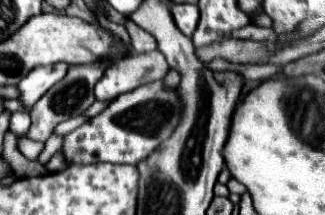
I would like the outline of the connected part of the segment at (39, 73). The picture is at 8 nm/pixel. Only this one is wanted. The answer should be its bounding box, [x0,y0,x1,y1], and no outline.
[16,63,68,109]

